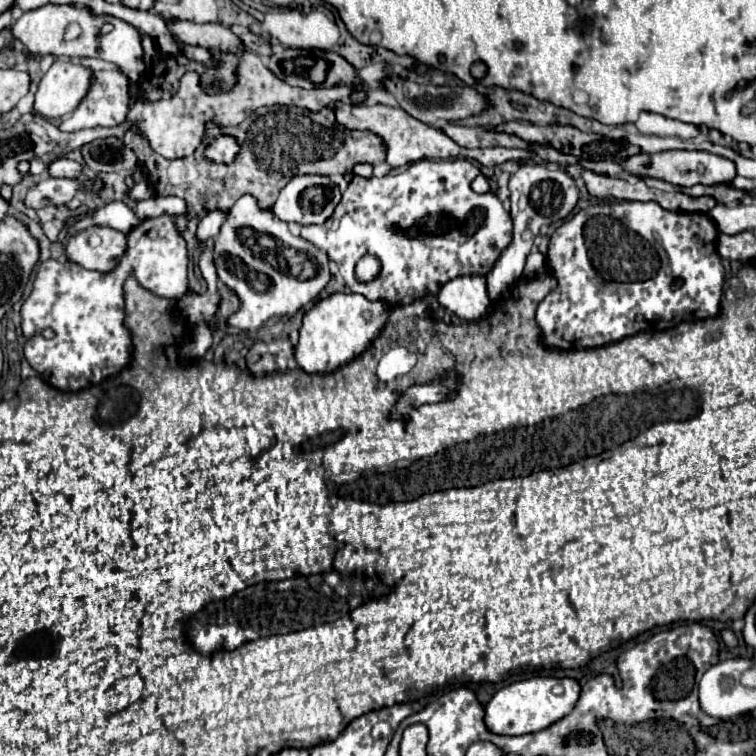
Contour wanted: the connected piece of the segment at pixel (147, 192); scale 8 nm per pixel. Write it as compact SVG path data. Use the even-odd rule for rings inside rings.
M140 181L132 189L128 189L126 195L130 199L134 199L134 201L138 201L138 199L150 199L150 197L154 197L154 189L146 181Z

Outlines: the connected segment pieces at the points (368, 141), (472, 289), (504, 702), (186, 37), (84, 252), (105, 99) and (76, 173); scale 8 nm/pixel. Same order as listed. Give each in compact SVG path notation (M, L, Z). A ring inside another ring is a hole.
M264 107L256 111L250 119L236 127L224 127L220 133L228 133L238 143L242 143L242 155L230 165L216 165L206 163L202 159L200 147L194 155L186 159L168 161L160 155L152 153L146 139L136 137L132 131L126 135L124 143L132 149L142 161L142 169L146 171L148 181L156 189L156 195L176 195L182 197L194 213L200 211L214 211L220 209L224 213L230 211L234 201L242 195L256 197L262 209L270 209L280 193L280 189L294 177L294 175L334 175L334 173L350 173L358 163L382 163L382 139L378 135L370 135L370 131L346 131L338 127L332 109L322 109L320 113L306 113L298 111L298 107ZM284 135L284 147L280 141ZM284 151L284 161L282 161ZM268 167L282 167L280 171L270 171Z
M456 277L440 289L438 301L442 307L450 309L460 319L476 321L484 317L490 307L486 279L484 277Z
M532 677L502 687L486 705L486 727L496 735L526 735L536 733L558 719L566 717L574 703L580 697L580 685L574 679L556 679L556 677Z
M172 21L168 25L180 39L182 43L188 45L200 45L206 49L220 49L220 51L242 51L240 39L224 25L220 23L190 23L190 21Z
M88 227L72 235L66 243L66 257L84 269L108 273L126 251L126 235L112 227Z
M98 71L94 73L92 85L80 105L72 111L70 117L62 119L58 125L60 131L80 131L84 127L114 127L122 123L128 107L128 77L122 71Z
M62 157L62 159L54 161L54 163L48 167L48 173L50 173L52 177L76 179L76 177L80 177L80 173L82 173L82 165L76 163L76 161L70 161L70 159L66 159L66 157Z

